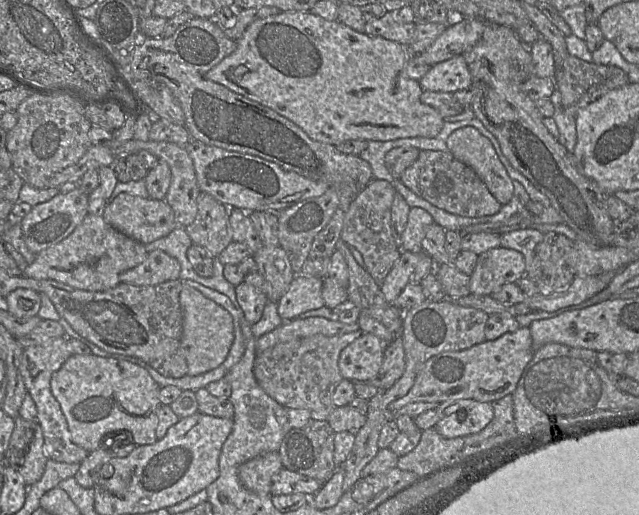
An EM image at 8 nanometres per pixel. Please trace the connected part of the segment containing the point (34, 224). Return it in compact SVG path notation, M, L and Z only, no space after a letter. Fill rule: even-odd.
M80 188L58 193L49 201L32 206L20 220L23 240L28 249L37 255L66 238L88 214L88 197Z

